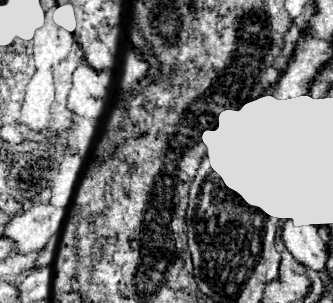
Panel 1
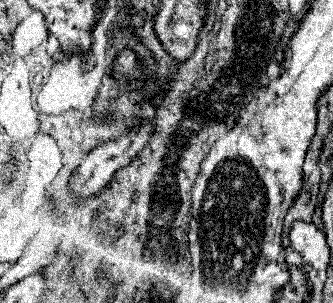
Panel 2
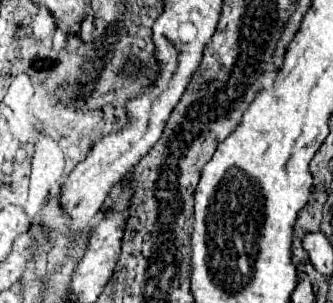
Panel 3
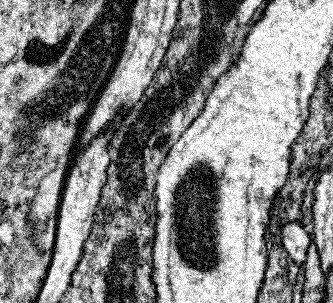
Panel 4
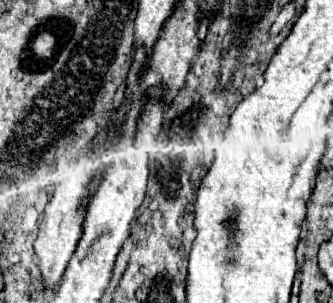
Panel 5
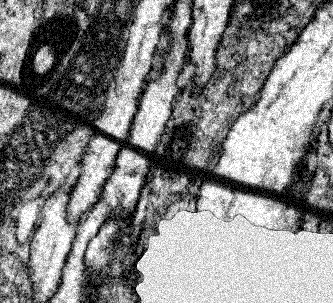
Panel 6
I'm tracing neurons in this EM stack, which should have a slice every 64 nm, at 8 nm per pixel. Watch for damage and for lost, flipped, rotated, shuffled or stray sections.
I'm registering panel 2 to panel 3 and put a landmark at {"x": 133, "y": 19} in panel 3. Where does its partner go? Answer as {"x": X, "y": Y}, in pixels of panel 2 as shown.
{"x": 127, "y": 17}

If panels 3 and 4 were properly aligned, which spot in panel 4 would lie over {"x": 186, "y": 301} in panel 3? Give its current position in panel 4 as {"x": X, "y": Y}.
{"x": 154, "y": 285}

